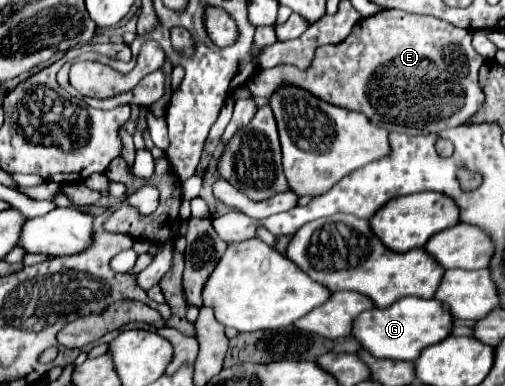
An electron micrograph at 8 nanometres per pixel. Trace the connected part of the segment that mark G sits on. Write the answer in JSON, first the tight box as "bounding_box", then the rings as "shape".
{"bounding_box":[352,296,454,360],"shape":[[[408,296],[408,298],[402,298],[400,302],[396,302],[392,308],[374,308],[374,310],[366,310],[364,314],[360,314],[358,322],[354,322],[352,334],[354,334],[354,338],[360,340],[360,344],[366,350],[372,350],[372,354],[376,354],[376,358],[416,360],[424,348],[448,338],[452,334],[452,328],[454,328],[454,318],[452,318],[452,312],[448,310],[448,306],[444,306],[444,302]]]}

